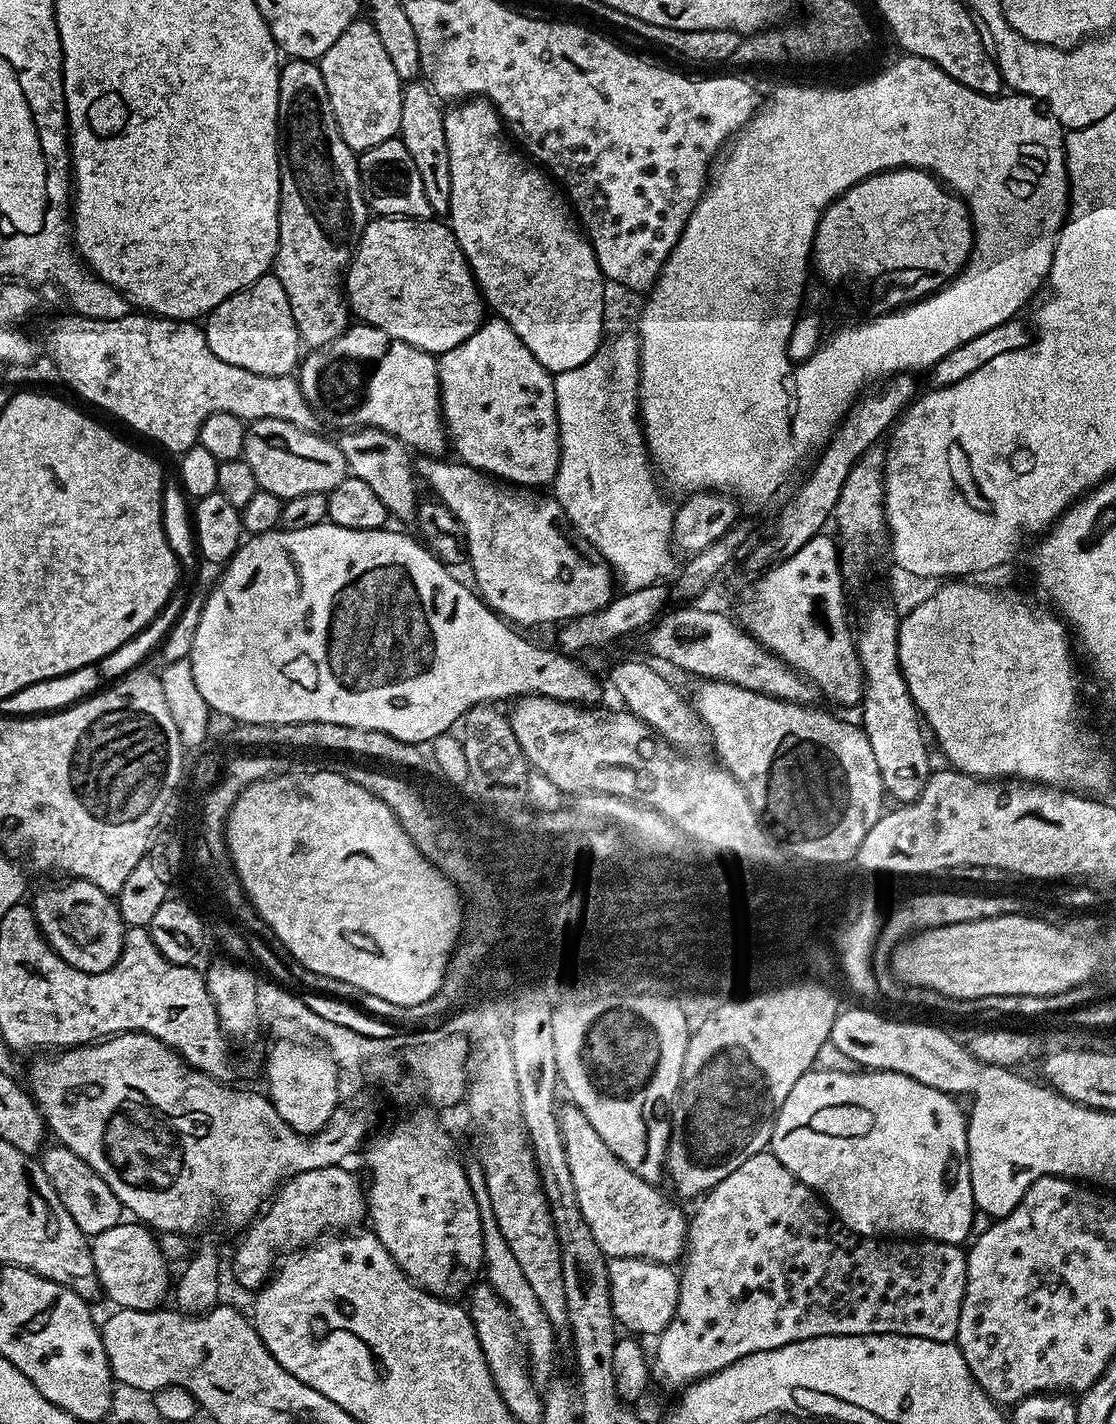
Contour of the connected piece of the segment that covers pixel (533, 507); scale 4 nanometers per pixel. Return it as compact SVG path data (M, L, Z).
M417 459L414 471L423 483L425 480L432 487L436 495L433 497L445 504L458 518L466 541L466 560L469 565L472 563L472 576L476 579L475 587L493 612L516 626L552 624L555 620L569 622L578 616L590 615L611 603L614 597L613 569L599 559L592 560L591 551L583 552L568 537L570 521L555 495L543 496L543 491L501 482L468 464L451 464L448 460L440 459Z

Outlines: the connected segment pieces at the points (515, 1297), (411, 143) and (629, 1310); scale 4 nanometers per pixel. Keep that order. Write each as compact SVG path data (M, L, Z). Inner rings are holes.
M485 1215L484 1221L484 1263L486 1265L486 1280L492 1289L504 1299L505 1304L512 1309L513 1317L518 1321L519 1327L526 1333L526 1348L530 1353L530 1368L537 1381L549 1379L548 1371L552 1368L552 1352L554 1356L553 1332L547 1314L539 1305L538 1298L530 1288L530 1283L522 1274L521 1266L511 1253L506 1238L500 1233L498 1222L491 1215Z
M408 82L403 85L402 91L404 97L398 138L404 143L406 150L410 150L414 166L418 166L422 190L430 201L433 213L447 213L450 206L450 150L446 150L445 109L427 83Z
M642 1258L609 1259L608 1277L612 1312L616 1315L617 1325L625 1333L640 1338L655 1338L662 1330L666 1330L666 1326L670 1326L678 1310L680 1293L680 1277L675 1267Z

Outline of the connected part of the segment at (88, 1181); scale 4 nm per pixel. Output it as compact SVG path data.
M54 1144L54 1147L48 1148L41 1155L41 1164L51 1179L59 1200L66 1206L70 1218L74 1218L78 1230L91 1238L102 1234L102 1230L110 1230L110 1226L121 1223L123 1204L118 1202L117 1195L106 1185L105 1180L84 1159L78 1158L64 1145Z

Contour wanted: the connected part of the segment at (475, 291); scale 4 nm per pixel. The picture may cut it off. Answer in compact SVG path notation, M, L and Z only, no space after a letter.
M404 216L369 219L343 282L348 307L357 321L382 330L391 339L433 354L454 350L454 346L466 342L486 319L480 287L472 276L464 251L458 246L458 238L447 223L439 224L436 220L439 219L408 220Z

